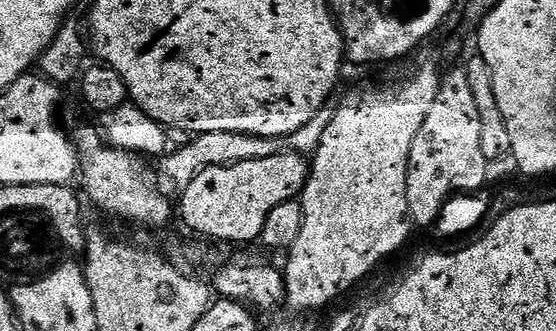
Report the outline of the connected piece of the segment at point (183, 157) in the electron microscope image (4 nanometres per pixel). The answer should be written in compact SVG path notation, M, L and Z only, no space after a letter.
M325 105L310 122L302 125L302 129L298 129L298 133L287 135L284 139L259 139L256 135L239 135L238 133L206 133L193 138L191 140L193 143L178 148L176 152L173 150L163 160L164 175L170 182L177 183L177 188L183 189L204 167L225 167L238 161L258 161L258 157L274 157L281 155L284 151L311 157L316 154L326 125L330 125L332 113L333 108Z

